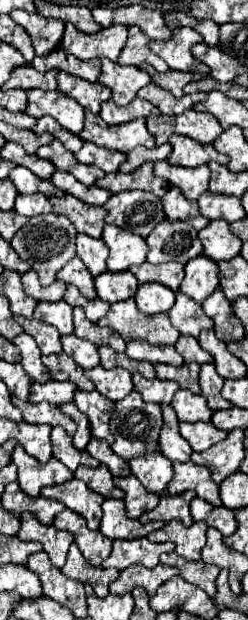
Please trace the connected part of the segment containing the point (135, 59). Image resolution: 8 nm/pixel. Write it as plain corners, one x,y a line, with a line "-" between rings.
130,27
128,29
128,39
126,39
126,45
124,45
124,49
118,57
118,63
136,67
136,65
146,61
156,71
168,71
168,65
148,49
148,43
150,43
150,39
138,27

